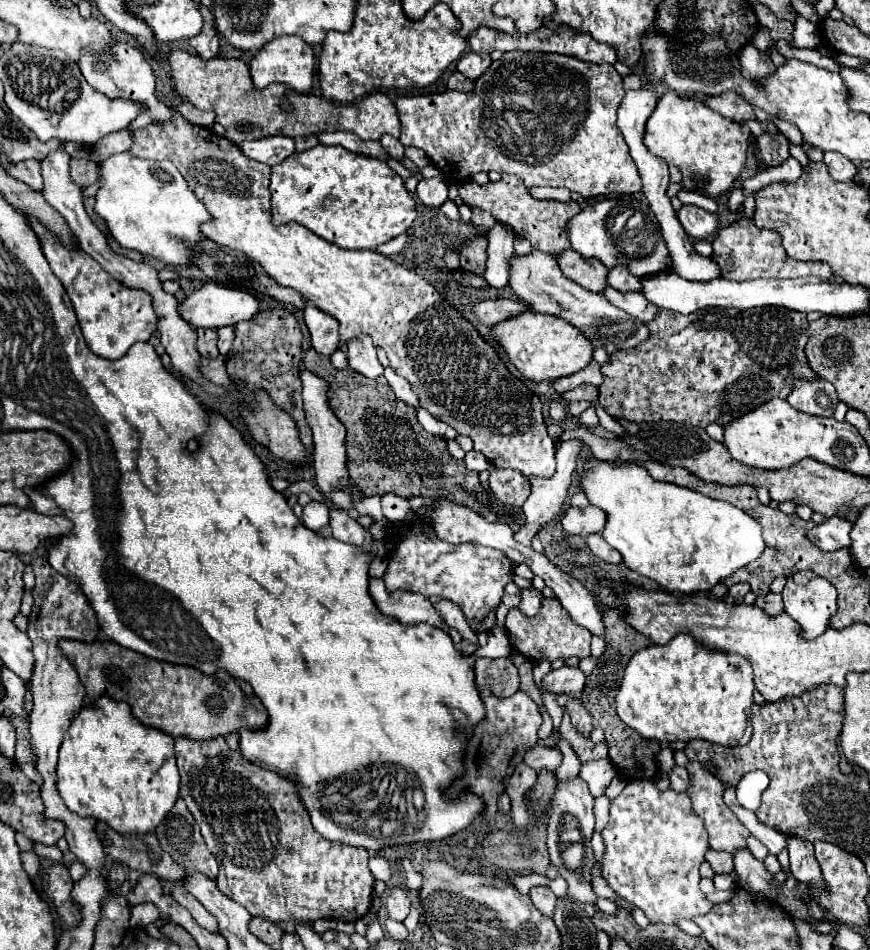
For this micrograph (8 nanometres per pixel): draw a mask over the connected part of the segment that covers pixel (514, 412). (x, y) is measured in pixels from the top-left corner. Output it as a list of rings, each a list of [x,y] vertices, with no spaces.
[[[169,107],[169,109],[171,109],[171,117],[169,117],[167,121],[151,123],[151,125],[147,125],[147,127],[137,129],[137,131],[131,133],[131,135],[133,135],[131,155],[167,157],[169,161],[173,161],[173,165],[181,171],[181,175],[183,175],[185,181],[189,183],[191,191],[197,195],[197,199],[205,205],[205,209],[207,209],[207,211],[211,213],[211,217],[213,217],[211,221],[207,221],[207,223],[201,225],[201,233],[203,233],[207,239],[211,239],[211,241],[215,241],[215,243],[219,243],[219,245],[231,247],[231,249],[235,249],[235,251],[241,251],[241,253],[245,253],[247,257],[255,259],[279,285],[291,287],[291,289],[299,291],[299,293],[305,297],[307,303],[311,303],[311,305],[315,305],[315,307],[319,307],[319,309],[325,309],[325,313],[333,315],[333,317],[341,323],[341,341],[349,341],[351,337],[357,337],[359,333],[369,333],[371,339],[373,339],[373,345],[385,349],[385,353],[387,353],[387,357],[389,357],[389,361],[391,361],[391,367],[411,383],[413,391],[415,391],[415,393],[419,395],[419,399],[421,399],[421,407],[427,409],[433,417],[437,417],[437,419],[445,421],[447,425],[451,425],[453,429],[457,429],[459,435],[471,437],[473,443],[475,443],[473,449],[479,451],[479,453],[483,453],[483,455],[489,459],[491,465],[495,465],[495,467],[519,469],[525,477],[553,477],[553,475],[555,475],[555,443],[553,443],[553,439],[551,439],[549,433],[547,433],[547,425],[545,425],[545,421],[543,421],[539,397],[533,395],[533,393],[529,391],[529,387],[527,387],[521,379],[513,377],[513,375],[507,371],[507,367],[503,365],[503,361],[497,357],[497,353],[481,339],[481,335],[479,335],[447,301],[441,299],[441,295],[435,291],[435,287],[433,287],[431,283],[427,283],[427,281],[425,281],[423,277],[419,277],[415,271],[411,271],[411,269],[407,269],[407,267],[403,267],[403,265],[399,265],[399,263],[393,263],[393,261],[391,261],[389,257],[385,257],[385,255],[379,255],[377,251],[347,251],[347,249],[339,249],[337,245],[331,245],[331,243],[319,239],[315,233],[311,233],[309,229],[305,229],[303,225],[297,225],[297,223],[273,225],[273,223],[271,223],[271,203],[269,203],[269,195],[271,195],[271,193],[269,193],[269,173],[271,173],[271,167],[269,167],[269,165],[263,165],[263,163],[257,163],[257,161],[251,161],[235,143],[227,141],[225,137],[217,137],[211,129],[207,129],[207,127],[203,127],[203,125],[195,125],[195,123],[187,121],[175,107]]]

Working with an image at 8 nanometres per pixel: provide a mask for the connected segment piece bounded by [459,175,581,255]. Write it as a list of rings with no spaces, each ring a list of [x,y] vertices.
[[[503,175],[497,183],[479,185],[471,179],[465,179],[459,183],[459,197],[469,207],[479,207],[487,213],[491,213],[499,223],[509,225],[517,237],[531,241],[533,247],[545,251],[545,253],[561,253],[571,247],[569,235],[567,235],[567,223],[573,215],[581,211],[581,207],[569,199],[569,201],[555,201],[555,199],[535,199],[523,185],[523,181],[515,175]]]

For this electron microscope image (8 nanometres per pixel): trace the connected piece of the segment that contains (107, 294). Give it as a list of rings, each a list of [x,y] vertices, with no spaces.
[[[29,217],[29,225],[43,245],[43,253],[53,269],[53,273],[61,279],[67,295],[73,301],[79,327],[91,351],[107,359],[119,359],[127,349],[137,341],[147,341],[155,331],[157,315],[151,307],[151,297],[139,289],[129,289],[115,281],[107,271],[103,271],[91,257],[87,257],[81,249],[67,251],[53,233],[49,233],[37,219]]]

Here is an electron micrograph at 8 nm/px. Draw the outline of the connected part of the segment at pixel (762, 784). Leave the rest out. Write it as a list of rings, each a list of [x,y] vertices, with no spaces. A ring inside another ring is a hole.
[[[749,771],[737,785],[737,801],[749,811],[757,811],[761,805],[761,795],[769,787],[769,777],[765,771]]]

